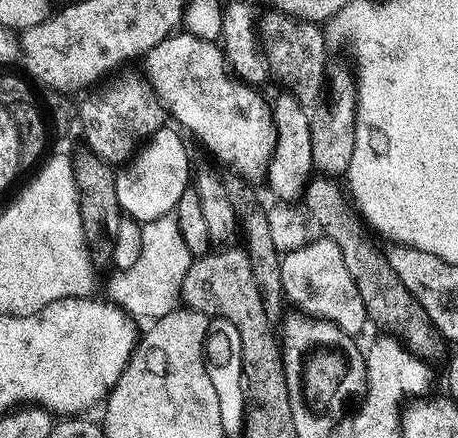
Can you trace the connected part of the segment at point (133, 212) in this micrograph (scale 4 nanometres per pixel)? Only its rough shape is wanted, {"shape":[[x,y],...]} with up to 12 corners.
{"shape":[[158,126],[115,175],[118,205],[148,225],[191,185],[183,135]]}

